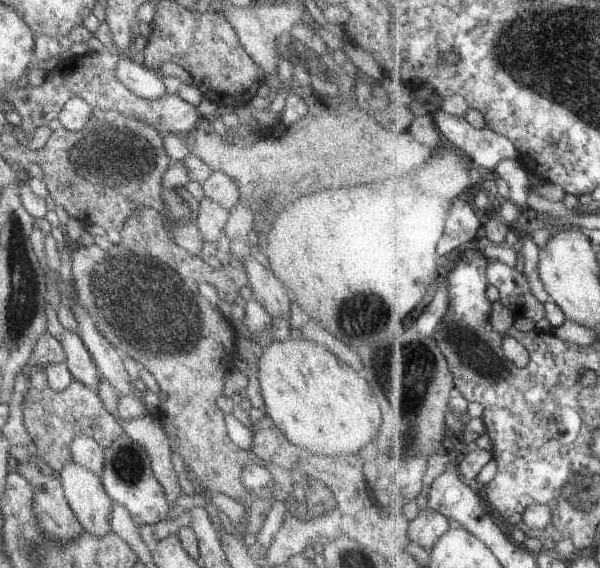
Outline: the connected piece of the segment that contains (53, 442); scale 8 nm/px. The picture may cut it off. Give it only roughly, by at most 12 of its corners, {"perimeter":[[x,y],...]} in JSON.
{"perimeter":[[29,388],[20,406],[36,455],[55,475],[69,444],[105,449],[122,432],[95,389]]}

